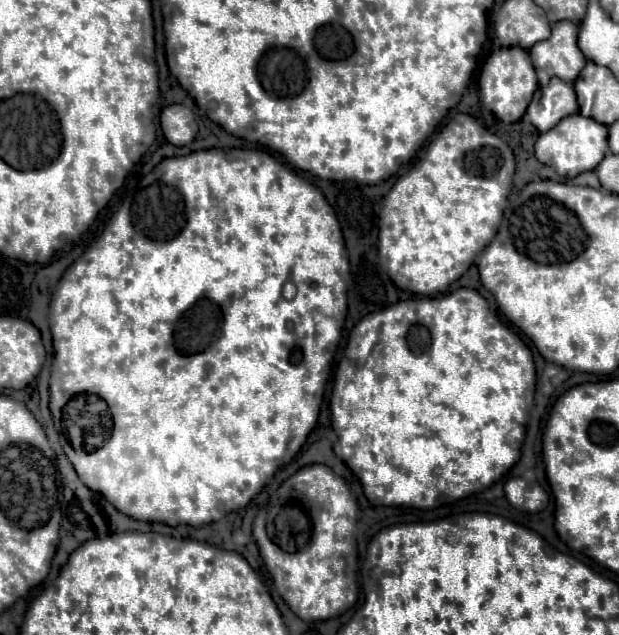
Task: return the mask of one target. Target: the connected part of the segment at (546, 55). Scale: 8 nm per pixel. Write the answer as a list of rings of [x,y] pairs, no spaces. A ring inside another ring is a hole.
[[[573,21],[555,23],[551,37],[535,43],[529,55],[541,87],[552,77],[573,83],[585,65],[585,55],[577,47],[577,25]]]

